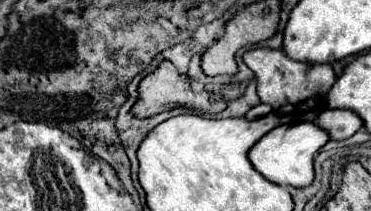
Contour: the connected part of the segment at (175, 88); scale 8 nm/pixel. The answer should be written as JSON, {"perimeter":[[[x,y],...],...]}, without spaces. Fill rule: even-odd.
{"perimeter":[[[163,61],[155,71],[151,71],[149,75],[145,75],[137,87],[139,91],[139,97],[135,101],[135,105],[131,107],[131,113],[135,117],[153,117],[161,111],[169,111],[173,107],[191,107],[191,109],[199,109],[203,113],[219,113],[225,109],[225,99],[213,95],[213,93],[207,93],[207,91],[193,91],[191,83],[189,81],[183,81],[183,75],[169,63],[169,61]]]}

